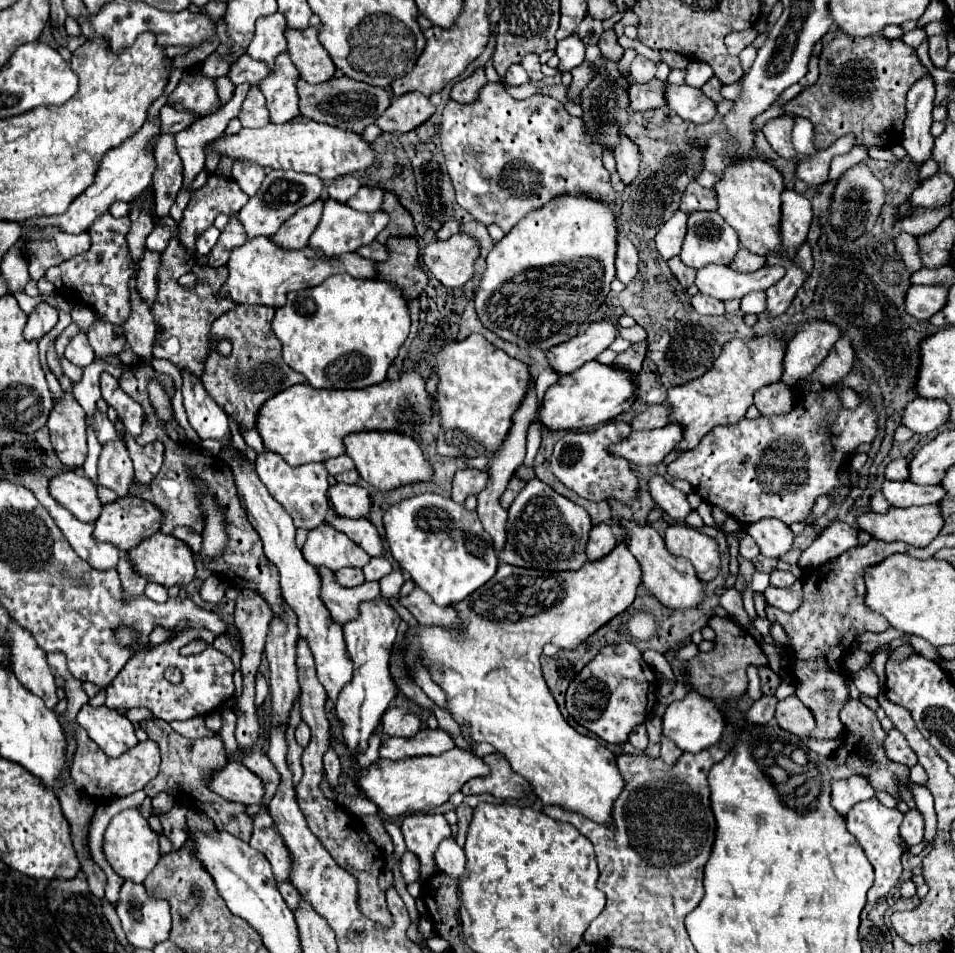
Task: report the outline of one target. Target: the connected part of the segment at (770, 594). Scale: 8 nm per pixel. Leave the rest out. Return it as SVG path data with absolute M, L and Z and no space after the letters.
M797 580L789 588L769 586L763 594L765 594L765 600L769 606L779 608L783 612L795 612L801 604L801 598L803 598L803 584L801 584L801 580Z

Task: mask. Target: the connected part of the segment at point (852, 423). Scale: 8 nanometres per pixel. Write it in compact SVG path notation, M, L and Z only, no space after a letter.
M823 388L819 392L803 396L803 406L795 406L791 414L773 416L773 418L743 418L739 424L713 428L697 448L683 452L675 462L667 466L667 472L673 478L681 478L693 484L695 492L709 504L721 506L729 516L741 524L757 522L759 518L779 518L785 524L801 522L807 518L819 494L833 494L835 502L841 502L849 486L841 486L837 472L851 458L853 450L861 442L871 442L875 438L875 412L873 406L863 400L857 410L847 410L837 400L835 388Z

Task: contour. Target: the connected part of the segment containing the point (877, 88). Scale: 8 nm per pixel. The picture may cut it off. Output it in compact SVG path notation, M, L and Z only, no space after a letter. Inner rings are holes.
M833 28L823 36L819 62L819 80L807 86L799 96L785 104L785 110L809 118L815 126L815 146L825 150L841 136L853 134L855 144L873 148L877 144L891 146L901 140L905 120L905 96L913 82L927 74L915 50L903 40L887 40L883 36L853 38ZM871 40L871 44L869 44Z

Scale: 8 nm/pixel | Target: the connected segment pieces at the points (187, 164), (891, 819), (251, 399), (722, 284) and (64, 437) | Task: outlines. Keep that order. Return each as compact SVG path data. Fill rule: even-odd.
M243 83L236 86L235 96L221 108L221 110L217 110L215 114L211 114L211 116L205 116L205 118L199 118L199 120L195 120L191 126L187 126L185 130L181 130L181 132L177 132L175 134L175 144L177 144L177 152L179 152L179 156L181 156L181 160L183 160L183 186L181 186L181 190L179 190L179 194L177 194L177 200L175 200L175 204L171 206L171 216L179 222L181 220L181 214L183 214L183 208L187 206L187 202L189 202L189 198L191 198L191 190L187 190L191 184L193 184L193 180L195 180L195 176L205 168L205 154L203 154L203 146L207 144L207 140L213 140L213 138L219 138L223 132L225 132L225 128L227 128L227 124L229 124L229 120L233 120L233 118L237 118L239 116L239 108L241 108L241 104L243 104L243 100L245 100L245 96L247 96L248 91L250 90L251 85L248 83Z
M877 798L863 800L847 812L847 830L857 838L861 848L865 850L871 866L875 868L875 884L869 888L867 900L877 902L883 898L901 878L903 872L903 854L905 854L905 842L903 836L899 836L899 824L903 822L903 814L897 808L883 806Z
M241 304L235 310L223 314L211 326L213 336L229 338L233 342L233 352L229 356L219 356L217 352L211 352L205 362L205 372L203 372L201 380L203 380L203 386L209 392L209 396L243 430L255 428L259 408L271 396L275 396L279 390L285 390L293 384L305 382L305 376L291 370L281 356L279 338L271 332L273 314L275 314L275 308L271 308L271 306ZM255 388L265 388L265 390L255 390Z
M707 264L697 270L697 288L703 294L715 296L719 300L743 298L753 290L767 290L771 284L785 276L785 266L761 268L757 272L733 272L733 268L723 268L723 264Z
M65 394L51 410L47 428L51 432L51 444L59 460L79 470L87 460L87 438L85 438L85 412L77 400Z

